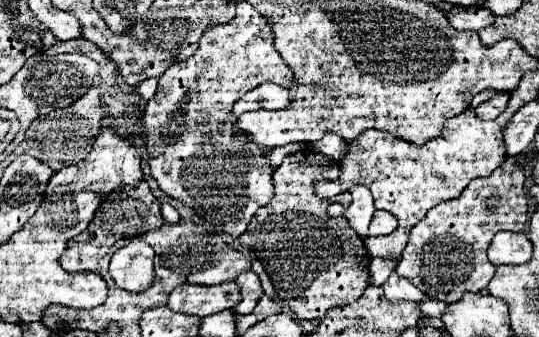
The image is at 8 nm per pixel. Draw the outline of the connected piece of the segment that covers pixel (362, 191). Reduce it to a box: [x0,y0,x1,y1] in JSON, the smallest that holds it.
[327,183,375,237]

